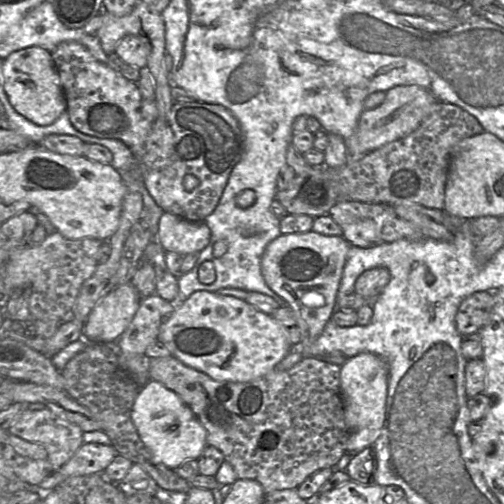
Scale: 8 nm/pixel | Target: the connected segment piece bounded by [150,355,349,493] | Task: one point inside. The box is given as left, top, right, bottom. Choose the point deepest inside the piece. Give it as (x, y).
(278, 429)

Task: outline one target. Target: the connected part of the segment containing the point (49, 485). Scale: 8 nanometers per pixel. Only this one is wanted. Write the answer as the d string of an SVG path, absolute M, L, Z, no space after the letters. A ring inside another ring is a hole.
M82 444L76 454L57 472L43 480L35 490L50 492L72 476L101 474L118 455L113 445Z

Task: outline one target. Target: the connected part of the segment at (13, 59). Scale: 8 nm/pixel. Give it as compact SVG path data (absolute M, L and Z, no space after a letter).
M28 47L11 53L3 60L4 90L14 109L40 125L48 126L66 111L66 98L51 52L41 47Z

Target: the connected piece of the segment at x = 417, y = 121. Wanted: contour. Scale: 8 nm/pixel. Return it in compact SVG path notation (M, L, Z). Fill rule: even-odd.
M417 85L396 86L388 90L380 106L361 113L356 133L345 141L347 161L360 159L368 152L412 133L430 113L435 102L429 91Z

